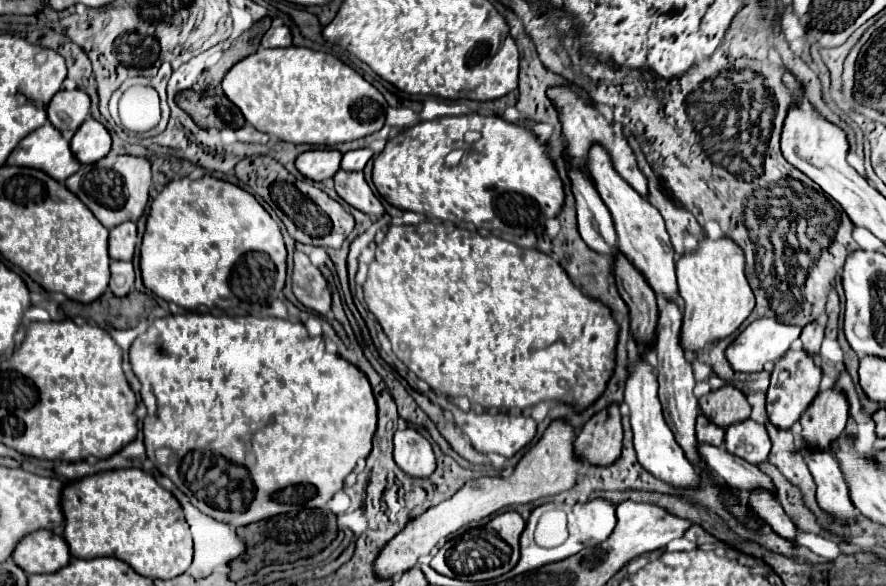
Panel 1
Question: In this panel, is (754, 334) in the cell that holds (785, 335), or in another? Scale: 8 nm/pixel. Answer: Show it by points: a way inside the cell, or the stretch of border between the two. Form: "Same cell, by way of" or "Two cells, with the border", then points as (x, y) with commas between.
Same cell, by way of (769, 342)

